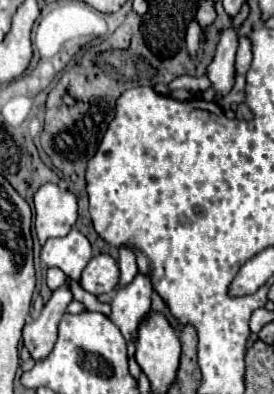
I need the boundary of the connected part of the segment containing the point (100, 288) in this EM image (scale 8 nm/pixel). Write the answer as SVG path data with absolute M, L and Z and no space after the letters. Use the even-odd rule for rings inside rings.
M109 255L93 257L81 275L83 289L93 295L111 293L117 287L117 283L119 283L119 267L117 261Z

